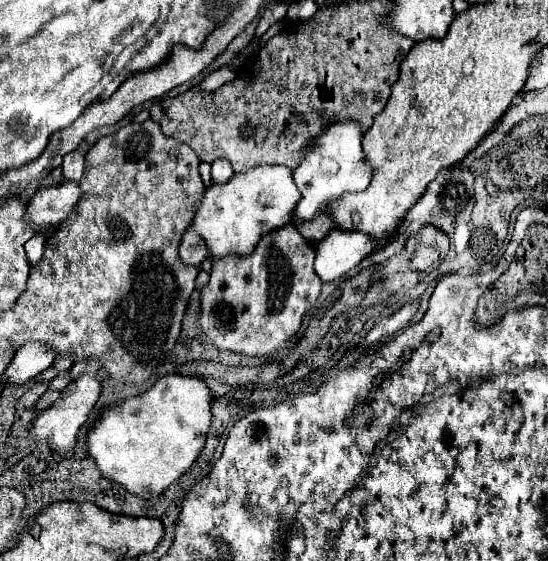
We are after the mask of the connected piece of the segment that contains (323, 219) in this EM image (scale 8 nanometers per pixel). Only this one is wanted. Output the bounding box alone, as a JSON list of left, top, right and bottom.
[293,214,333,242]

